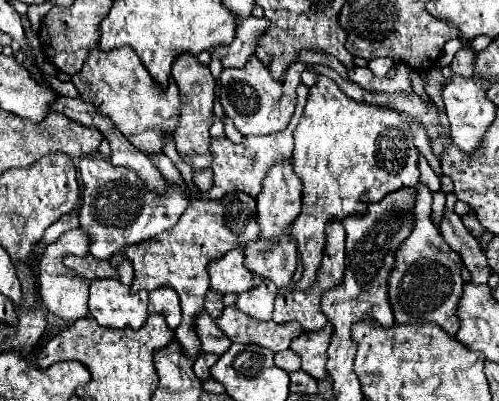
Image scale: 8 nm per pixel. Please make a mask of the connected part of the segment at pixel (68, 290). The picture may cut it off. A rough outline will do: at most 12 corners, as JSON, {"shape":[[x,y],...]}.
{"shape":[[81,227],[45,247],[39,293],[47,311],[65,321],[89,313],[89,281],[63,265],[87,255]]}

